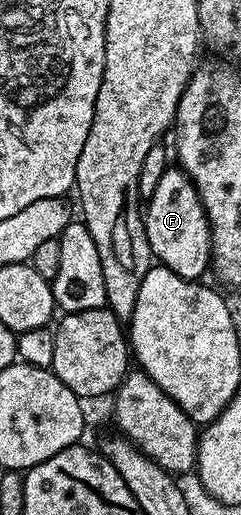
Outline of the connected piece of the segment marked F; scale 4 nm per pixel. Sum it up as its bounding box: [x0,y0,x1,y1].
[145,167,211,281]

